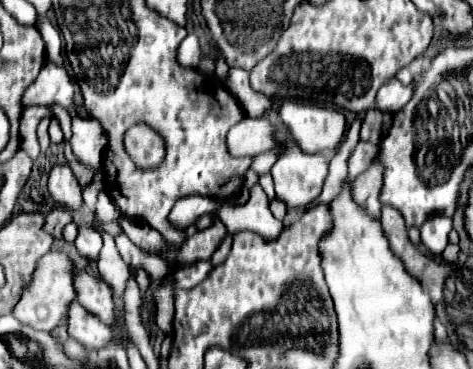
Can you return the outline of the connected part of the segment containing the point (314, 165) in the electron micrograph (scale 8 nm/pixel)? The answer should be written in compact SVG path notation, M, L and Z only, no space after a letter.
M287 144L285 152L279 156L275 166L271 168L277 198L283 200L287 208L303 208L311 204L321 194L321 188L327 176L327 166L329 166L327 154L305 154L297 144Z

